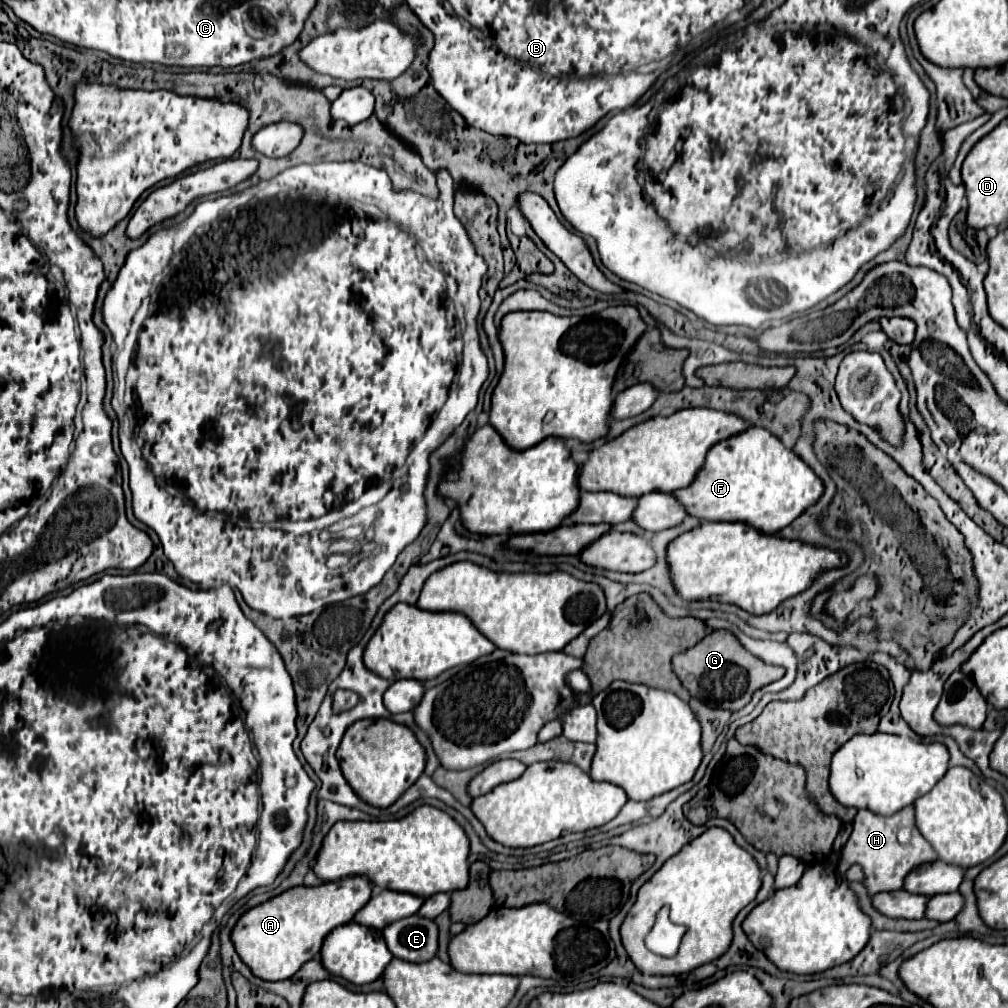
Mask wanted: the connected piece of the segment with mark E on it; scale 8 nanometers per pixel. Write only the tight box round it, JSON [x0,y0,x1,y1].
[381,915,437,963]

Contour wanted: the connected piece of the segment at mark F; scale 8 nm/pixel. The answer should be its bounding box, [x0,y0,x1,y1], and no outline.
[673,427,823,535]

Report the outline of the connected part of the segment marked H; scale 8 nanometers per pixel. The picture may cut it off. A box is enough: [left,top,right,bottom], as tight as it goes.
[837,807,937,895]

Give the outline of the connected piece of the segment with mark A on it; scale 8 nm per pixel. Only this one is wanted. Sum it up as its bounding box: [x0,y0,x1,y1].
[231,877,371,981]

